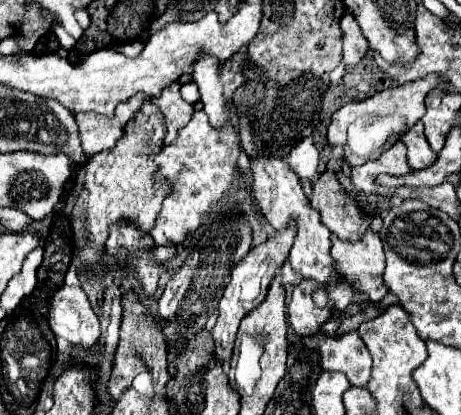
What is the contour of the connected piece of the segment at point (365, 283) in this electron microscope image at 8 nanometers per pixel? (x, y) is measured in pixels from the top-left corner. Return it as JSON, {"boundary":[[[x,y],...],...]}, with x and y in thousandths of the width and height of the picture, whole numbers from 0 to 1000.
{"boundary":[[[798,554],[785,578],[751,583],[720,569],[720,602],[729,646],[751,660],[751,675],[794,704],[807,728],[824,728],[846,699],[829,680],[833,602],[820,559]]]}

